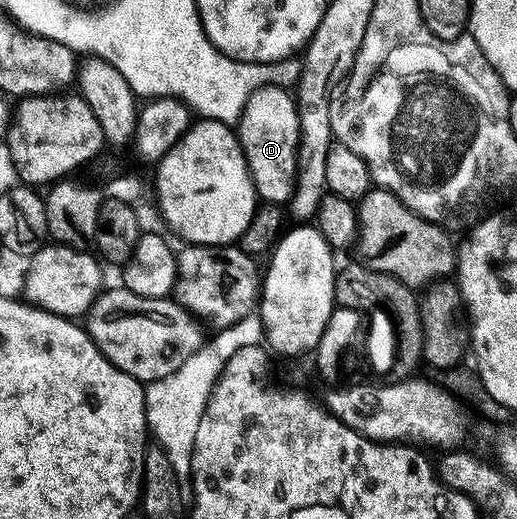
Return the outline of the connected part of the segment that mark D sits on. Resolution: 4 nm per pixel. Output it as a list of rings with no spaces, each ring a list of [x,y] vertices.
[[[280,86],[254,90],[252,96],[248,96],[248,104],[244,104],[236,133],[254,182],[255,195],[262,202],[289,203],[298,176],[300,124],[295,95]]]

